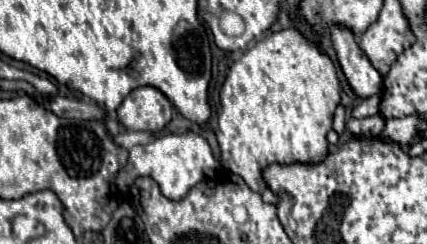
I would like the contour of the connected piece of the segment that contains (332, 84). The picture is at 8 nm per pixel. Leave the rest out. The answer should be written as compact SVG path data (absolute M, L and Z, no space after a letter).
M280 30L268 34L254 48L246 50L240 60L236 60L226 76L220 94L220 114L216 122L216 138L220 146L220 164L230 172L242 176L242 180L254 190L264 192L268 188L264 180L264 170L270 164L320 164L328 154L326 134L332 130L334 110L340 104L340 82L334 64L320 48L308 42L296 30Z

